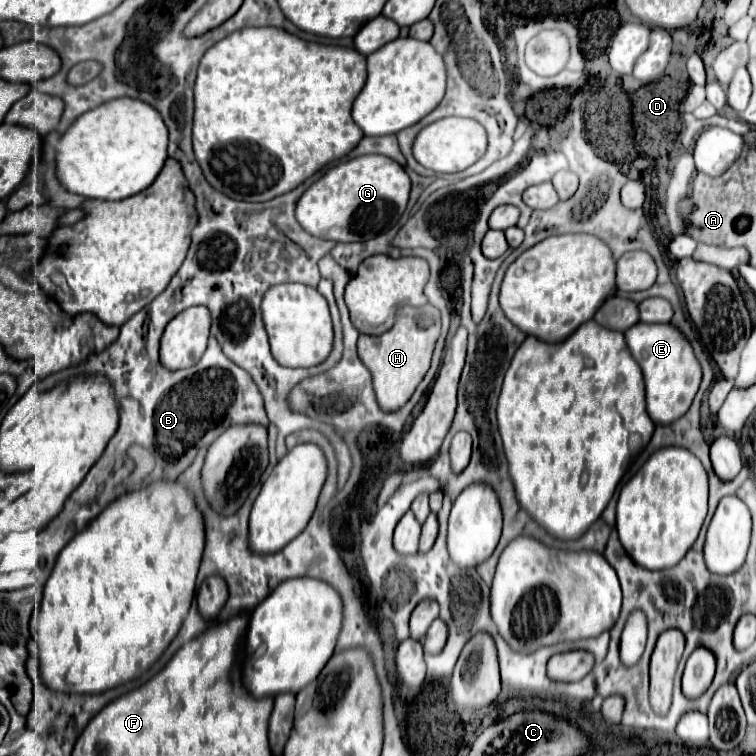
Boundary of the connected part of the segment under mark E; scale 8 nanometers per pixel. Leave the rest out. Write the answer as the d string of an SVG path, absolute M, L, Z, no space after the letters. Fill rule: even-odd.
M636 323L626 333L626 343L642 367L646 381L646 409L656 425L670 425L682 417L698 393L702 367L692 351L692 345L672 323Z

